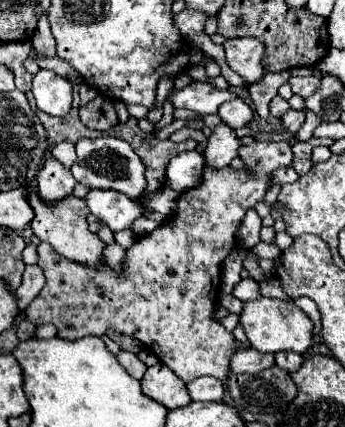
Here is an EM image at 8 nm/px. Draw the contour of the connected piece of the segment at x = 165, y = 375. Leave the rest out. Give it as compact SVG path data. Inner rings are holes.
M164 364L150 366L140 382L142 382L142 392L154 398L156 402L164 404L168 410L176 410L192 402L186 384Z

